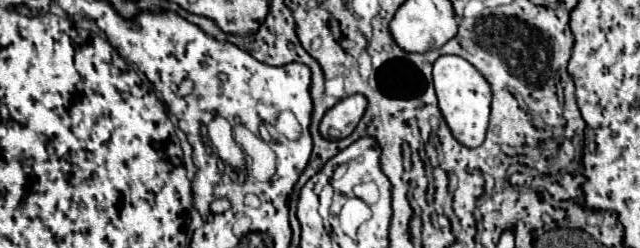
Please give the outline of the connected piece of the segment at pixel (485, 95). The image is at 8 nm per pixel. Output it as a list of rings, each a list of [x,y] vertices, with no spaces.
[[[440,56],[434,62],[434,88],[438,96],[438,108],[452,132],[452,136],[466,148],[476,148],[484,142],[490,114],[490,84],[484,76],[460,56]]]

